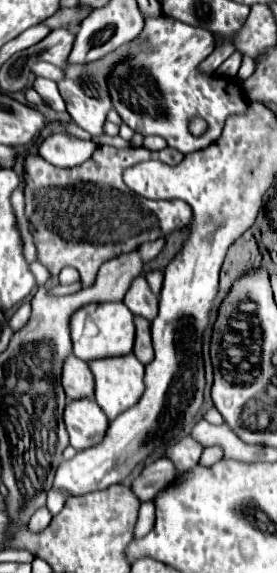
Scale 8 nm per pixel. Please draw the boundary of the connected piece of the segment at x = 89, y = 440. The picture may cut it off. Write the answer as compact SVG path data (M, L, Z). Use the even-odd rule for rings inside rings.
M82 399L66 405L64 423L70 435L70 445L76 451L84 451L100 443L108 431L108 417L98 409L96 401Z

